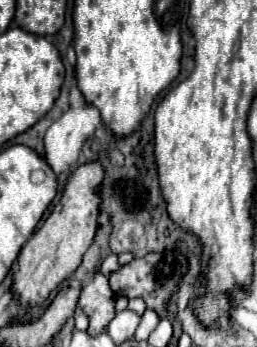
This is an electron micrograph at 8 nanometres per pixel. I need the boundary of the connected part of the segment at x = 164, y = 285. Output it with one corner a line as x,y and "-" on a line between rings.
167,249
163,253
147,253
145,257
133,259
131,263
119,267
115,273
109,275
109,283
111,283
111,289
115,291
115,295
141,297
141,299
145,299
149,309
161,313
161,311
165,311
169,299
177,291
179,281
187,275
187,271
189,271
187,257
181,251

